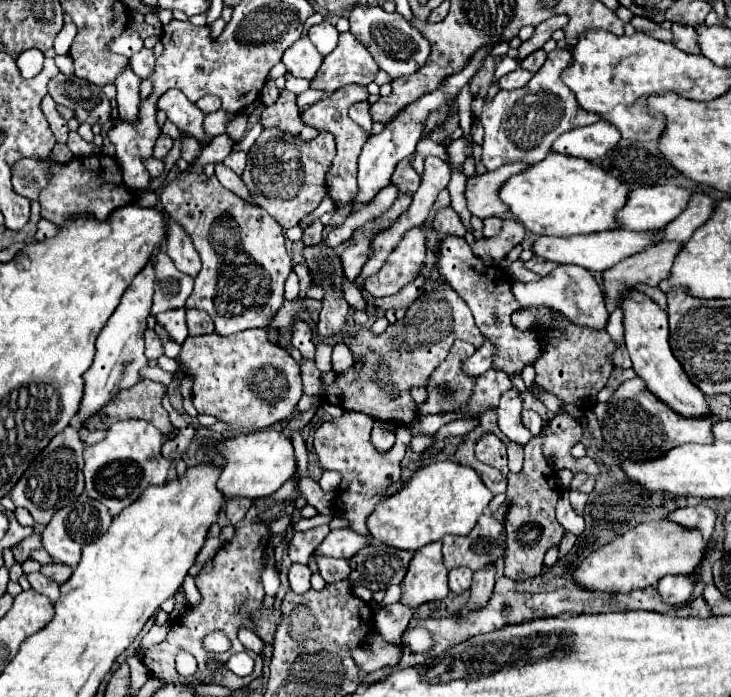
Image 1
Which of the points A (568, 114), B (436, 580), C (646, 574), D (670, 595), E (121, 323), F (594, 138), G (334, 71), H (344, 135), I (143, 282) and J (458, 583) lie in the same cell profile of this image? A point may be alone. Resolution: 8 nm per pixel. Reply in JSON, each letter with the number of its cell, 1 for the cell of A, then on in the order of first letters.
{"A":1,"B":2,"C":3,"D":4,"E":5,"F":6,"G":7,"H":8,"I":5,"J":9}

